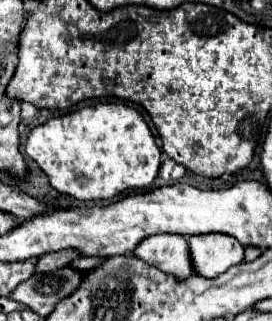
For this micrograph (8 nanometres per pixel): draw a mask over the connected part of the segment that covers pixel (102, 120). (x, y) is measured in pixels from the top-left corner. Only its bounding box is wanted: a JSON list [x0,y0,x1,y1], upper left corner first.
[25,104,161,200]

